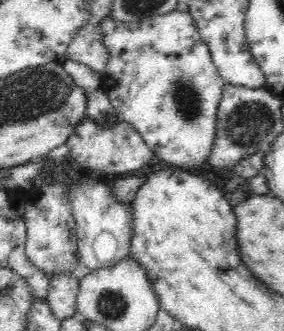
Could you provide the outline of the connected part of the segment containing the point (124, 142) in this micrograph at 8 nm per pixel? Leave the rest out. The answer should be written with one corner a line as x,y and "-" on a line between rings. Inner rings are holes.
87,118
80,123
80,126
74,129
72,136
68,138
66,146
68,147
68,154
70,158
81,167
81,169
92,170
92,172
98,172
106,179
112,180
114,176
120,176
122,172
124,174
130,174
134,170
140,170
140,168
146,168
150,166
150,162
153,157
153,151
146,145
146,142
142,139
142,136
136,129
126,125
122,121
118,121
117,125
105,126
106,123
92,123

